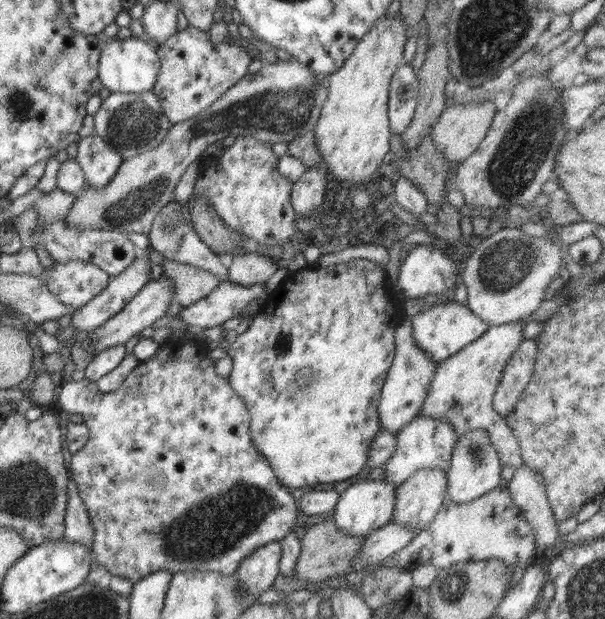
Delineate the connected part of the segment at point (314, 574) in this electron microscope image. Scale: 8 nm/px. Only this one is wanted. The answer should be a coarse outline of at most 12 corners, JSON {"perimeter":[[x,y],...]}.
{"perimeter":[[333,519],[310,525],[295,576],[315,584],[352,572],[364,538]]}

